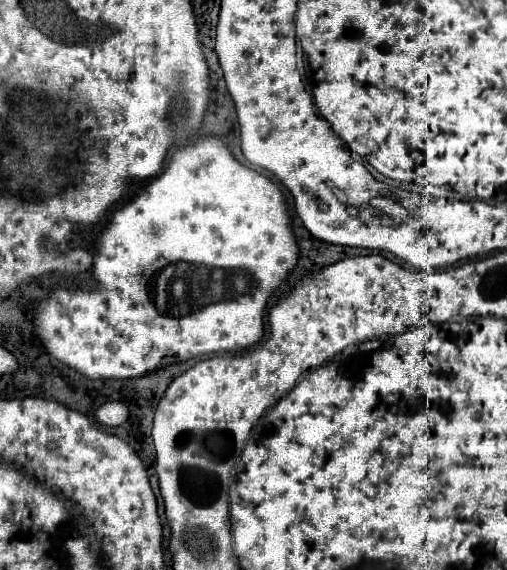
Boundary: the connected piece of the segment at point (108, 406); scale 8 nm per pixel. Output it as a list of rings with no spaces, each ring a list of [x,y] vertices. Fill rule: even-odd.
[[[111,401],[111,403],[105,403],[101,405],[97,411],[95,411],[95,419],[101,423],[101,425],[107,425],[107,427],[117,427],[117,425],[123,425],[129,417],[129,411],[123,403],[117,403],[117,401]]]

